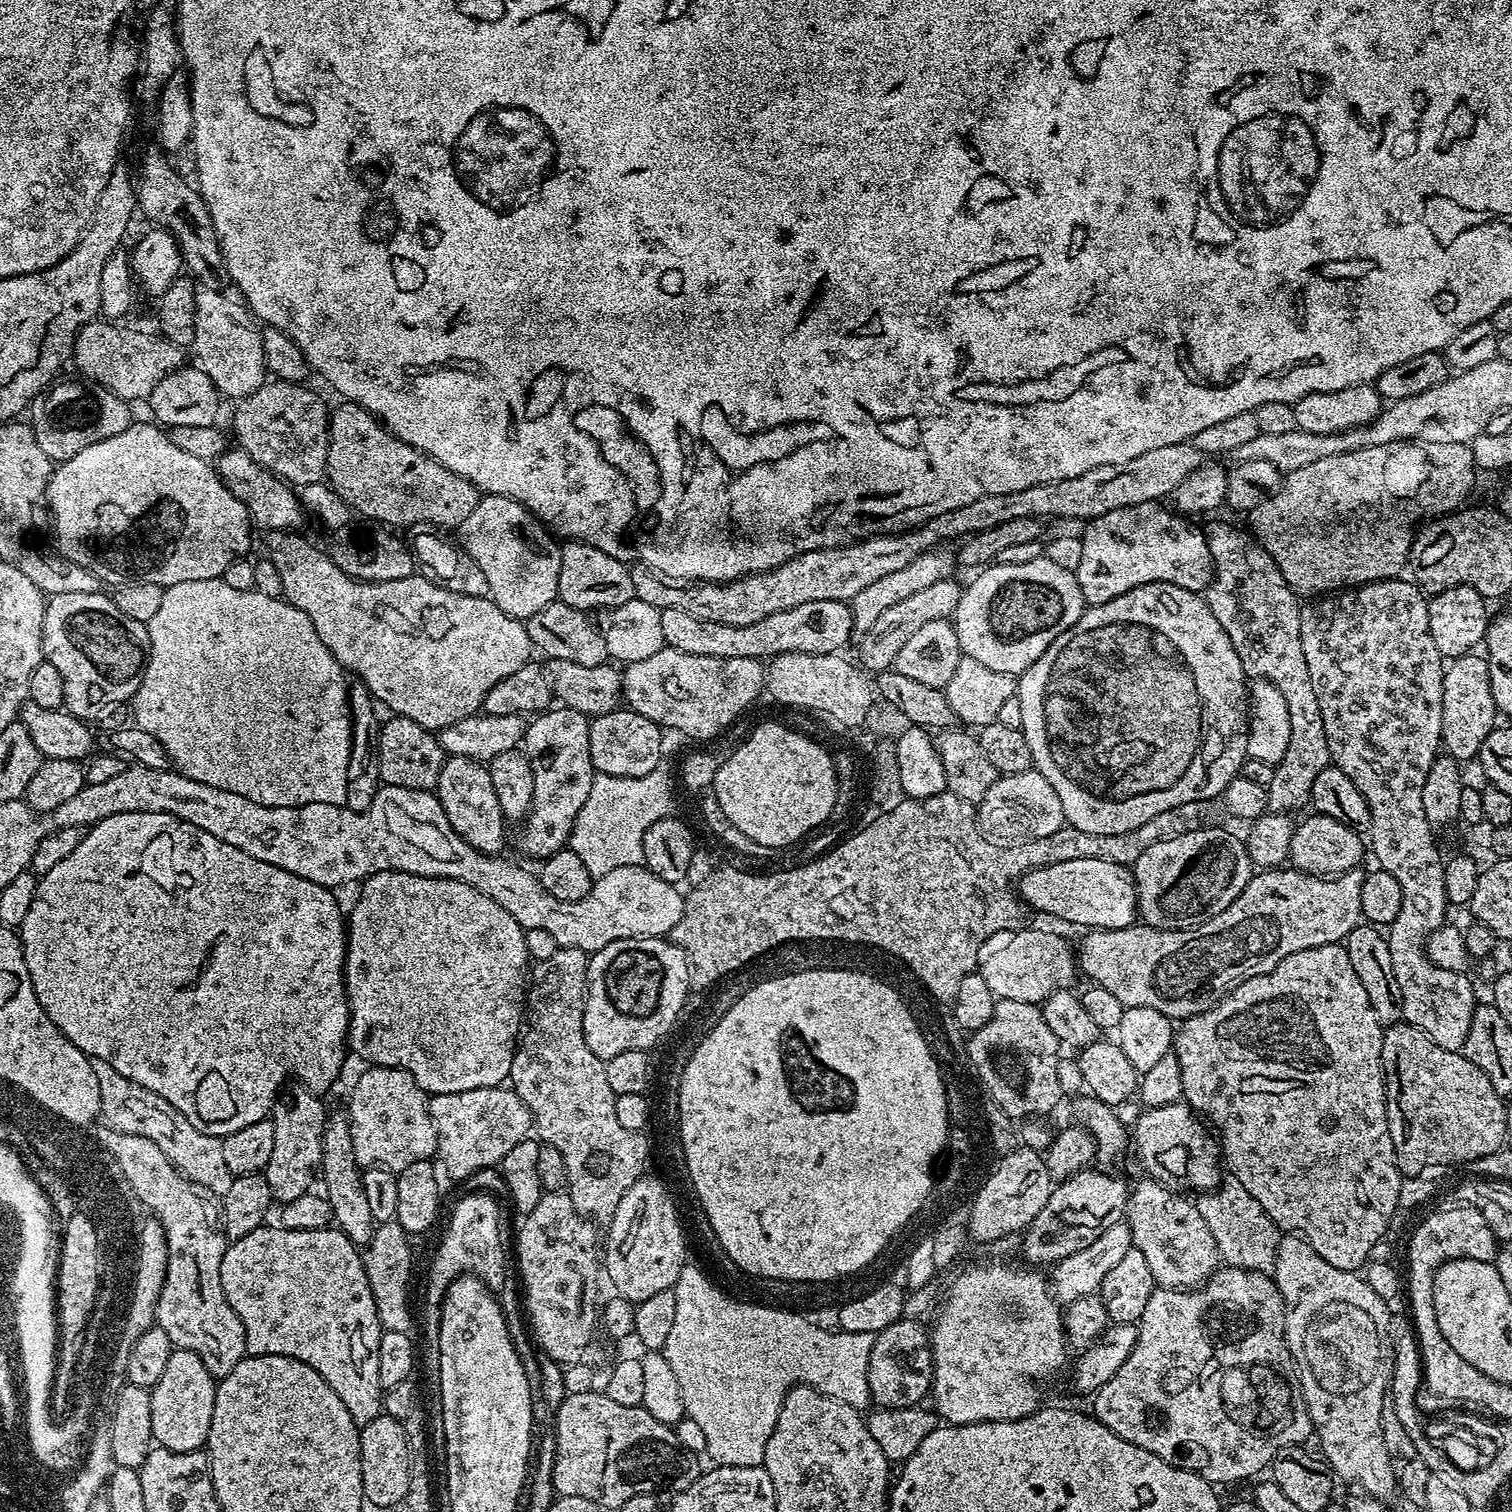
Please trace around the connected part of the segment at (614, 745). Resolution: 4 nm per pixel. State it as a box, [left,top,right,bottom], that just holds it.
[588,706,662,778]

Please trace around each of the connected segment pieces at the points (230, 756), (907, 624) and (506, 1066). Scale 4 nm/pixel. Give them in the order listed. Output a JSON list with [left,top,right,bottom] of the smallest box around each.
[[130,578,352,806],[859,579,962,674],[344,872,530,1094]]

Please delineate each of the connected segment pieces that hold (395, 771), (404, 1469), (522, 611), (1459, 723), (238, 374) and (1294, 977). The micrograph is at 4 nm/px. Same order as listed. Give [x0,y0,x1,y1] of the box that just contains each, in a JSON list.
[[378,715,446,792],[360,1412,412,1508],[458,495,560,622],[1442,654,1498,762],[191,287,266,402],[1174,943,1401,1272]]

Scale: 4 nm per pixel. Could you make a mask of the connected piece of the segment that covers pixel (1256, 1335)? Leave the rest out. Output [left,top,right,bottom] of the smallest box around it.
[1091,1266,1313,1486]

